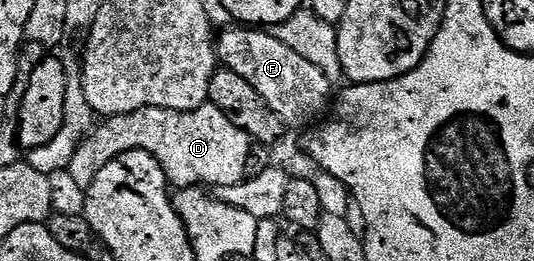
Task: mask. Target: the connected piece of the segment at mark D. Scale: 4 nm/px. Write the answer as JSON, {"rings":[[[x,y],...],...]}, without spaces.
{"rings":[[[211,103],[201,105],[195,111],[171,111],[151,107],[130,113],[120,113],[118,117],[104,118],[77,146],[67,170],[76,183],[87,187],[93,182],[95,175],[99,175],[99,171],[103,171],[103,167],[107,167],[107,163],[111,163],[111,159],[115,159],[127,151],[147,151],[163,167],[166,182],[170,186],[176,187],[178,190],[189,186],[209,187],[207,185],[222,189],[246,180],[245,168],[249,165],[249,145],[251,146],[251,138],[242,129],[235,127],[235,123],[231,123],[231,119],[226,113],[219,111],[219,107],[215,107]]]}

